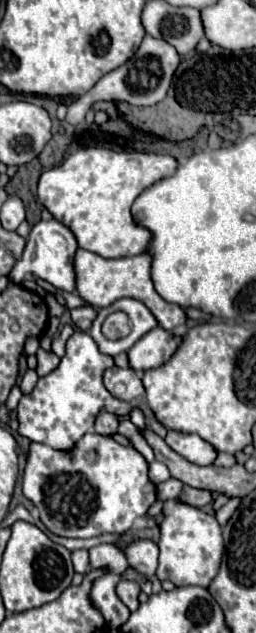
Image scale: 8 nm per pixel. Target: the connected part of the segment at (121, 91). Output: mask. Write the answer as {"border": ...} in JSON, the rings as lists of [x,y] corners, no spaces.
{"border":[[[145,34],[141,46],[137,48],[137,52],[119,68],[111,70],[109,74],[105,74],[89,92],[85,92],[83,96],[79,96],[77,100],[73,100],[69,104],[69,112],[67,112],[67,122],[71,126],[79,126],[85,120],[87,110],[101,100],[113,100],[113,102],[129,102],[133,106],[153,106],[157,102],[161,102],[171,86],[173,74],[179,66],[179,54],[177,50],[169,44],[163,42],[159,38],[153,38],[149,34]]]}

